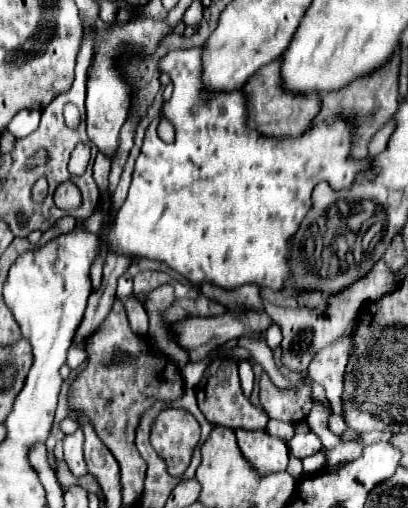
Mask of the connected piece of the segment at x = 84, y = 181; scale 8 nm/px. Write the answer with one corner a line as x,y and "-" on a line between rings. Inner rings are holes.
88,166
88,170
82,174
82,176
74,176
74,184
80,188
82,192
82,206
74,212
76,218
88,218
94,208
98,206
98,200
100,200
100,194
98,194
98,186
92,178
92,170

